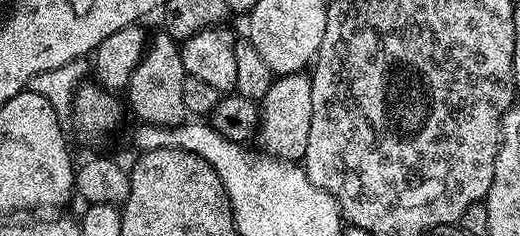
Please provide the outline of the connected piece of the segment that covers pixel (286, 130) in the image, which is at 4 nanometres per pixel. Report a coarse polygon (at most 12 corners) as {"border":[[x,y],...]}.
{"border":[[310,74],[272,78],[258,100],[258,146],[302,160],[313,117]]}

